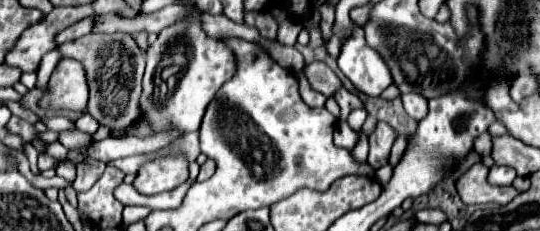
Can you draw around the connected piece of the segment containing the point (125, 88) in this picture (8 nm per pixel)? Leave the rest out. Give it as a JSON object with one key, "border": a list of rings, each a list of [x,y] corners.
{"border":[[[90,33],[86,37],[66,41],[58,45],[62,57],[70,57],[82,63],[86,71],[86,81],[90,89],[88,115],[92,115],[100,125],[110,127],[110,137],[128,137],[128,127],[138,121],[140,95],[142,95],[142,75],[144,75],[144,51],[136,45],[130,33]]]}

